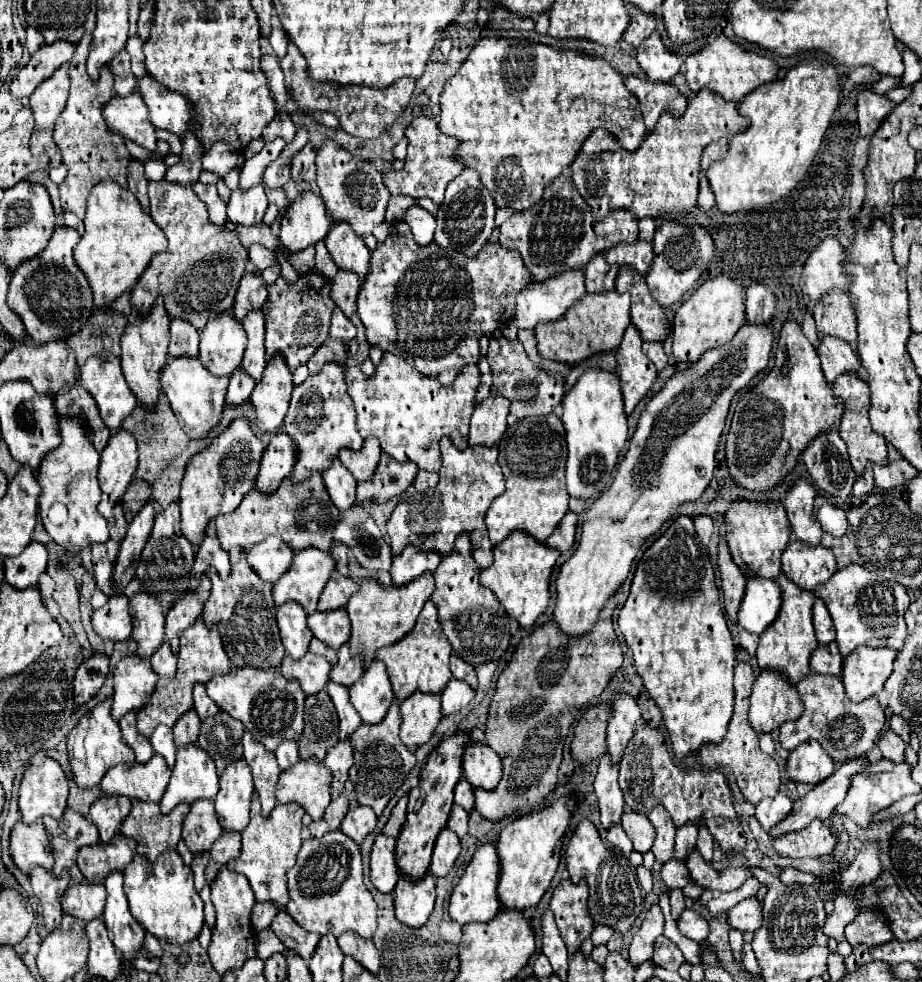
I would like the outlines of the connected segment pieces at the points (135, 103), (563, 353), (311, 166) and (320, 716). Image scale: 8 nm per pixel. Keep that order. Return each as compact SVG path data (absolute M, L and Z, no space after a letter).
M131 93L129 97L113 97L103 109L103 117L109 129L147 151L157 151L155 127L147 117L147 105L139 93Z
M617 291L607 293L587 293L581 301L577 301L563 319L553 323L543 323L535 329L537 333L537 349L545 359L577 365L589 357L595 357L603 351L613 351L619 347L625 329L631 325L629 317L629 297L619 295Z
M307 143L291 161L291 179L293 181L315 181L315 149Z
M325 691L305 699L305 733L299 747L299 757L325 759L327 751L339 743L339 719Z

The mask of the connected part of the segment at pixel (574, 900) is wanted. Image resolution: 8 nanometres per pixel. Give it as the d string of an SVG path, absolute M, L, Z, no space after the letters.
M569 879L561 881L551 897L551 911L555 915L561 937L569 949L569 955L575 955L581 949L581 943L591 937L593 919L587 909L587 883L579 881L577 885Z

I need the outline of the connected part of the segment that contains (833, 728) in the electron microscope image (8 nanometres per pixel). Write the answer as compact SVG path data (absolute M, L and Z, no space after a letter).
M809 673L803 681L799 681L797 691L805 705L805 711L797 721L789 721L779 729L779 743L785 749L793 751L799 743L815 739L823 745L833 761L843 763L849 759L859 759L875 747L875 741L885 727L885 713L877 697L853 703L847 699L843 681L839 677L821 677L815 673Z

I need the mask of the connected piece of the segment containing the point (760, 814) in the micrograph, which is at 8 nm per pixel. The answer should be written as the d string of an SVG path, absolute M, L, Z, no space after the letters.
M777 793L775 797L763 797L763 801L755 807L755 817L765 831L783 821L793 809L793 803L787 795Z

